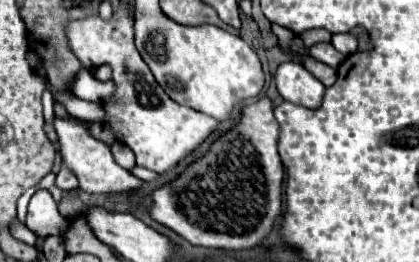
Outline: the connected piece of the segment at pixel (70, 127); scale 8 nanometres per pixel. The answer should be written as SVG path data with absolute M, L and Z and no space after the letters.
M56 118L54 128L58 132L58 142L60 142L60 150L62 150L62 166L70 168L78 176L80 188L84 192L102 194L104 186L116 188L116 186L140 186L142 184L128 170L124 170L122 166L118 166L114 162L114 156L110 152L110 144L94 138L84 120L78 120L78 118L60 120L60 118Z

